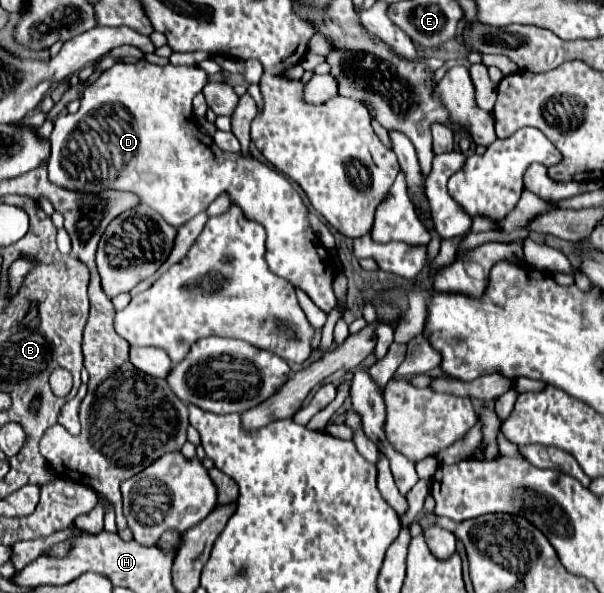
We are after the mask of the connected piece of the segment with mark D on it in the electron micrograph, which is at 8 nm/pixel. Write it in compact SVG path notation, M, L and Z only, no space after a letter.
M137 61L135 65L113 65L103 71L103 75L85 89L81 99L81 107L73 115L61 115L55 119L51 141L51 157L49 157L49 181L71 189L71 191L87 191L97 193L101 189L119 189L131 191L141 197L145 205L159 211L163 219L181 227L197 213L205 211L211 201L217 199L223 191L227 191L235 205L247 213L247 217L259 221L267 229L267 253L265 261L271 273L287 279L293 287L305 291L309 299L329 315L335 307L333 279L335 279L335 259L321 247L315 237L309 221L307 207L303 205L299 193L291 187L285 175L277 173L273 167L259 163L253 157L245 157L243 153L225 153L215 147L215 153L205 143L199 127L195 123L191 101L197 93L207 85L207 73L201 67L177 67L177 65L153 65L149 61Z

